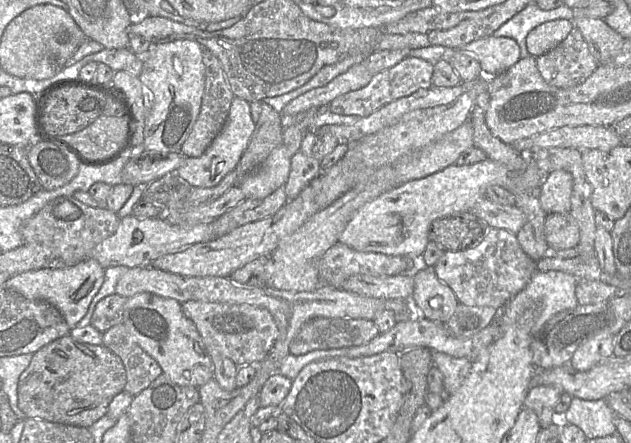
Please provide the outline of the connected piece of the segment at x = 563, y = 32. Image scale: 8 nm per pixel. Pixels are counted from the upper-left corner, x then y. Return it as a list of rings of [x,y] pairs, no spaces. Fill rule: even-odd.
[[[556,19],[536,26],[526,37],[529,54],[537,57],[547,53],[560,44],[573,28],[573,21],[567,19]]]

